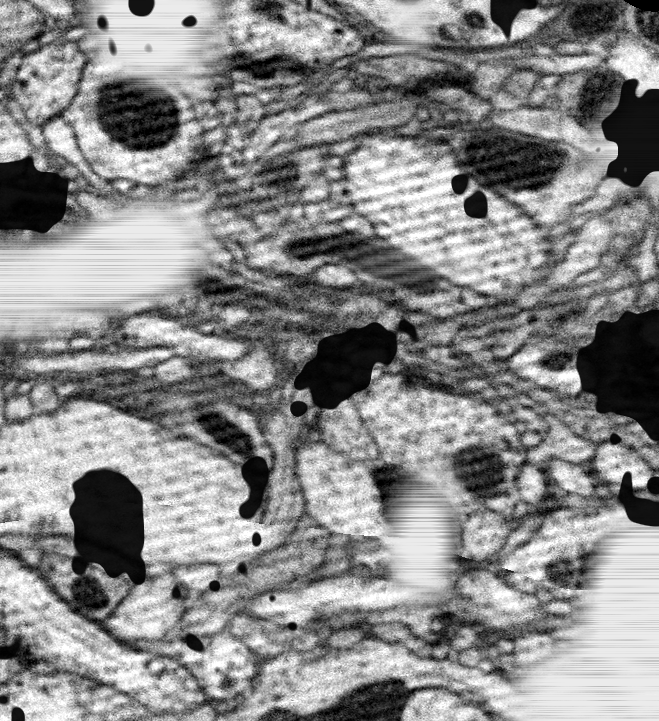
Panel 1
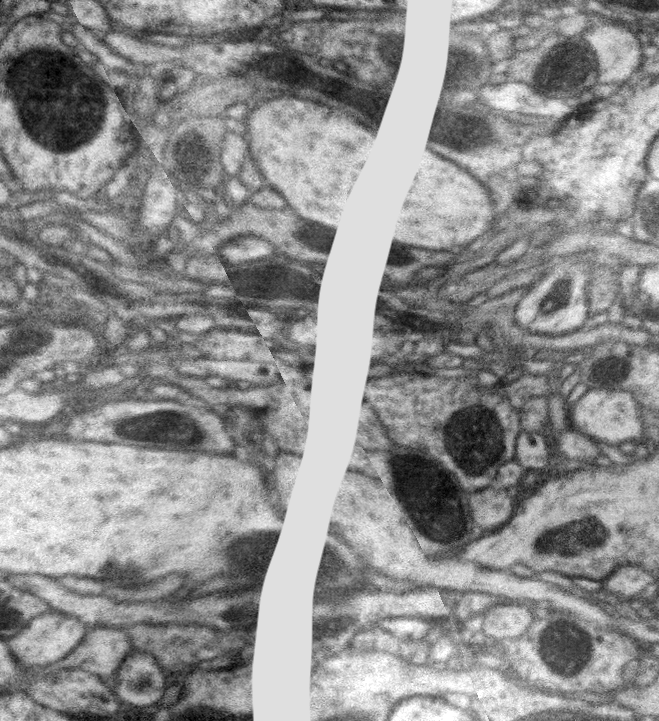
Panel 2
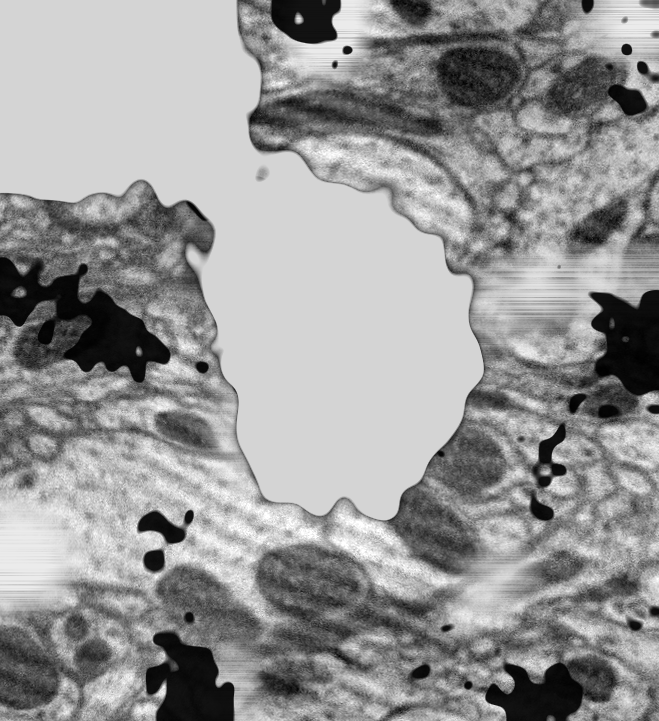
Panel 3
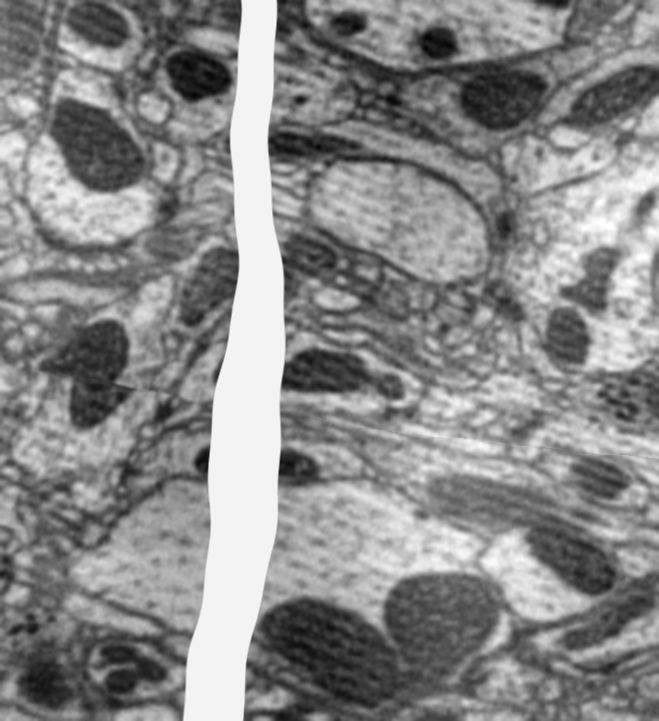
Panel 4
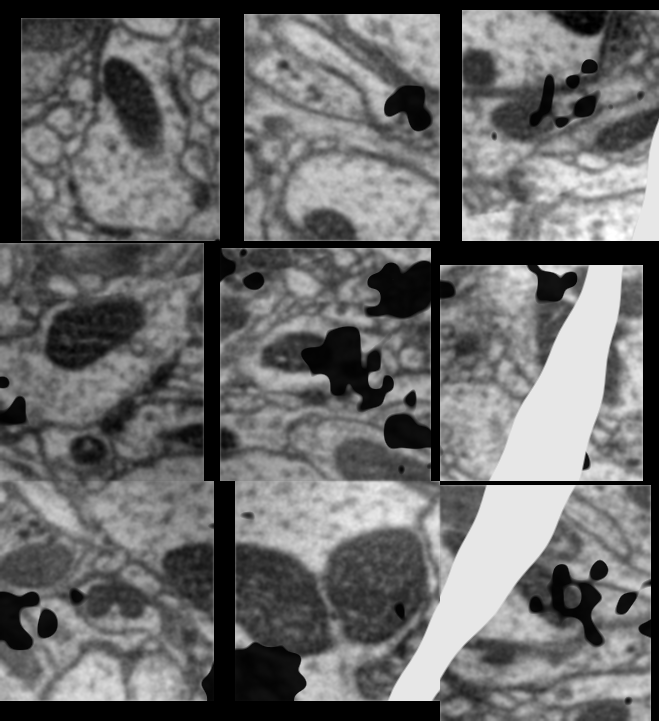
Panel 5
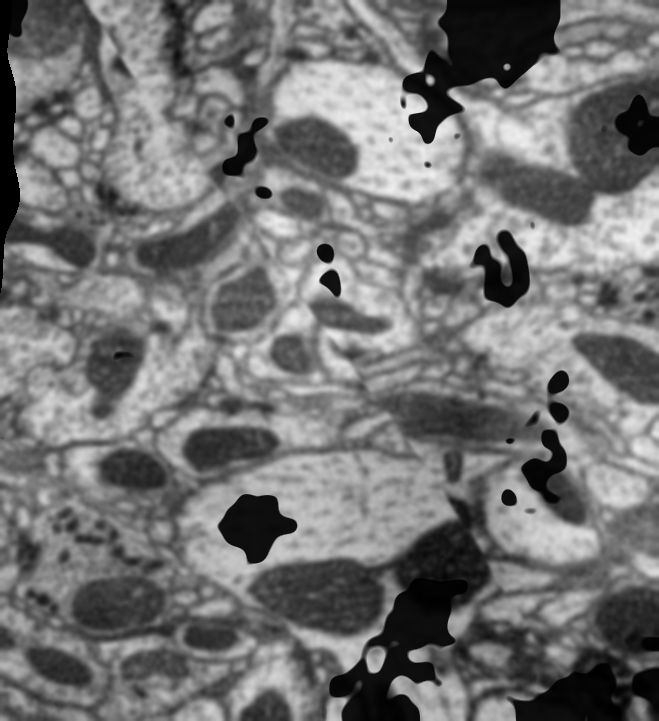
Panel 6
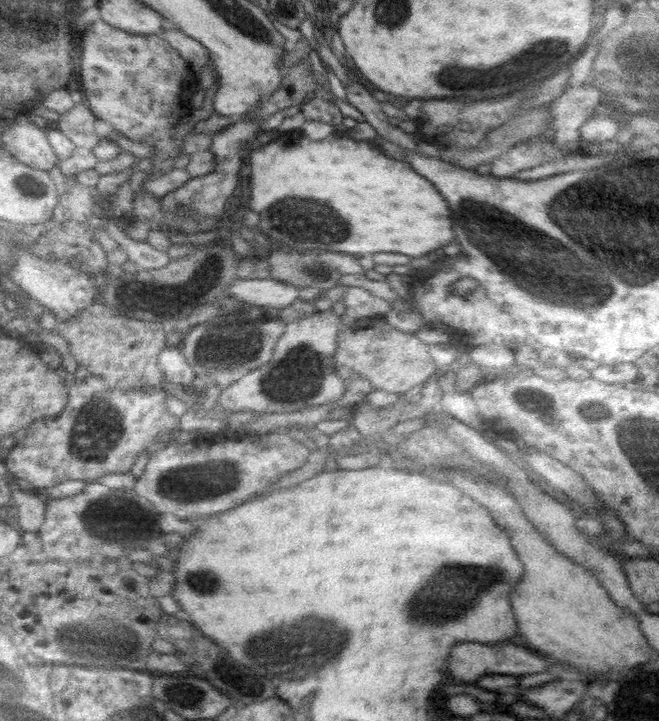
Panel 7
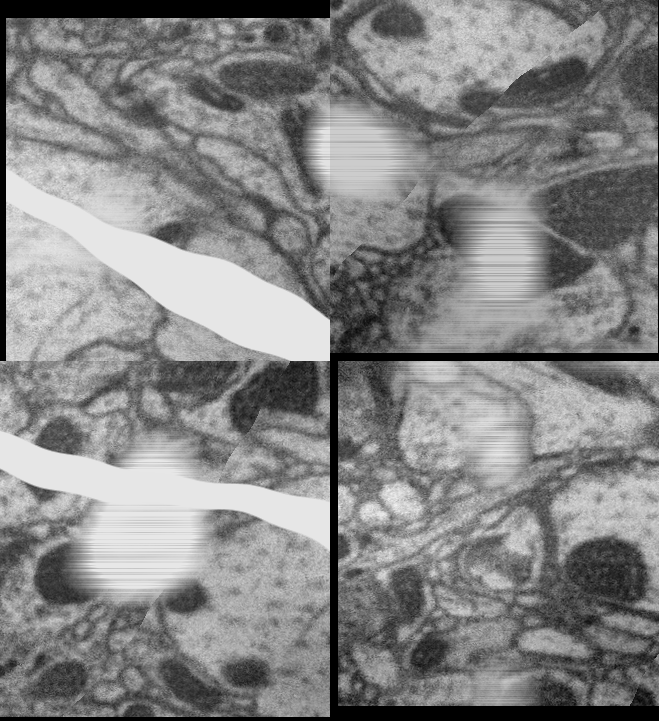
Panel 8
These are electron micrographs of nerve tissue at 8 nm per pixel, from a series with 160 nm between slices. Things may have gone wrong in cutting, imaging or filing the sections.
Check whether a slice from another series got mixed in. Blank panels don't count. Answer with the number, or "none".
none

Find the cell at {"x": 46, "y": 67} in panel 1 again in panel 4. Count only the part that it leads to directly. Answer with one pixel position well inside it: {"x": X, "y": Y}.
{"x": 9, "y": 149}

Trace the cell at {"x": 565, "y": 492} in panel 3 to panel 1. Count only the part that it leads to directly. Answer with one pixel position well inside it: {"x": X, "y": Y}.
{"x": 531, "y": 483}

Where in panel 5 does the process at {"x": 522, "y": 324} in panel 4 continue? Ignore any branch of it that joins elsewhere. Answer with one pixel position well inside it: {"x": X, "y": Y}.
{"x": 506, "y": 375}

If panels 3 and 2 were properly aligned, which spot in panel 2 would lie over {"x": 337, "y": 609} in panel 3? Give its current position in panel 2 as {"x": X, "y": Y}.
{"x": 346, "y": 610}

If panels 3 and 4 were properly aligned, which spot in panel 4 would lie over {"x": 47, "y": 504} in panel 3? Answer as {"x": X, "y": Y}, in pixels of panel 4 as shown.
{"x": 81, "y": 562}

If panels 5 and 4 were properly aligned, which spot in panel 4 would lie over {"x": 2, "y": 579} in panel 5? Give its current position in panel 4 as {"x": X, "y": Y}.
{"x": 11, "y": 663}

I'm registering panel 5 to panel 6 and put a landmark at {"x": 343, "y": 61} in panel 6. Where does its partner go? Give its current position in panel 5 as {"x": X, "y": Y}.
{"x": 342, "y": 147}

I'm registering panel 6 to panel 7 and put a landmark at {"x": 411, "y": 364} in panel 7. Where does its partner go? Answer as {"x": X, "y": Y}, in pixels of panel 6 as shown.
{"x": 392, "y": 326}

